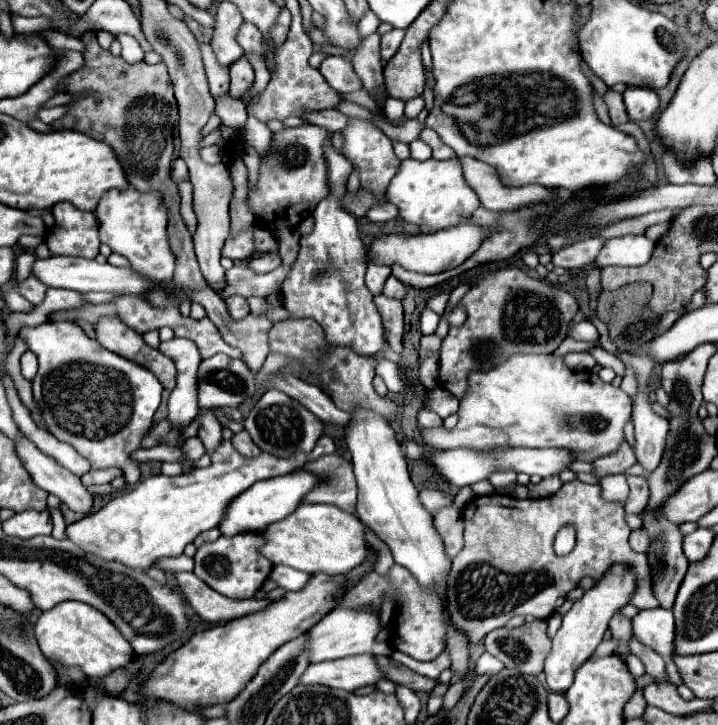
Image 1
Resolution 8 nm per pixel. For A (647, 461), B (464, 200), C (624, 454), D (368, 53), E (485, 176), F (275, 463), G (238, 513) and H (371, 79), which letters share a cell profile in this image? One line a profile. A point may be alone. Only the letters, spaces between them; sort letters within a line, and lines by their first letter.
A
B
C
D H
E
F
G

